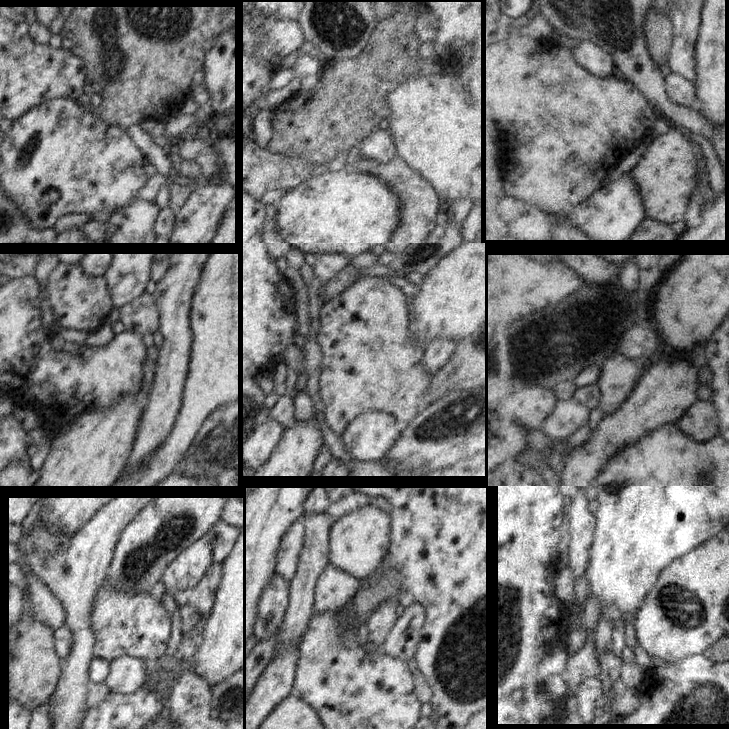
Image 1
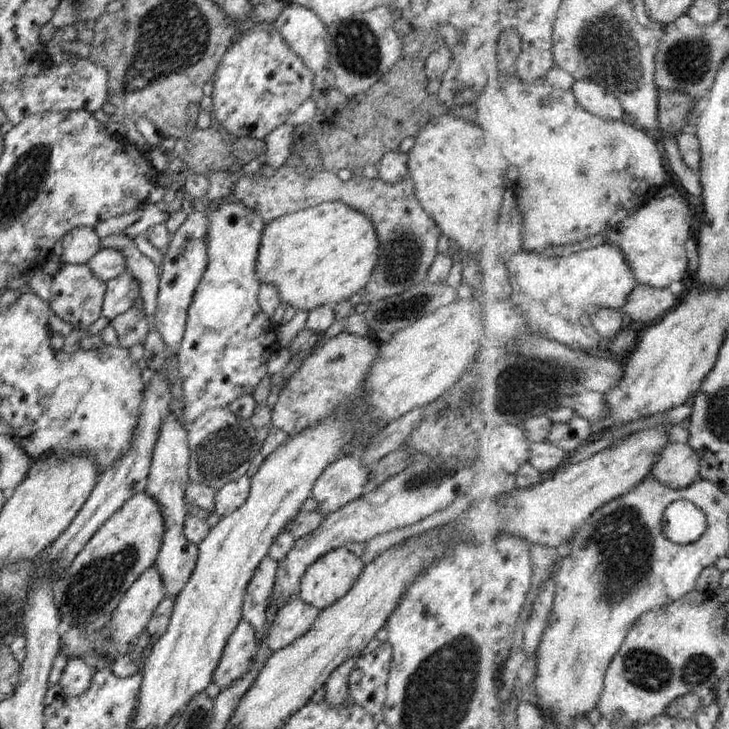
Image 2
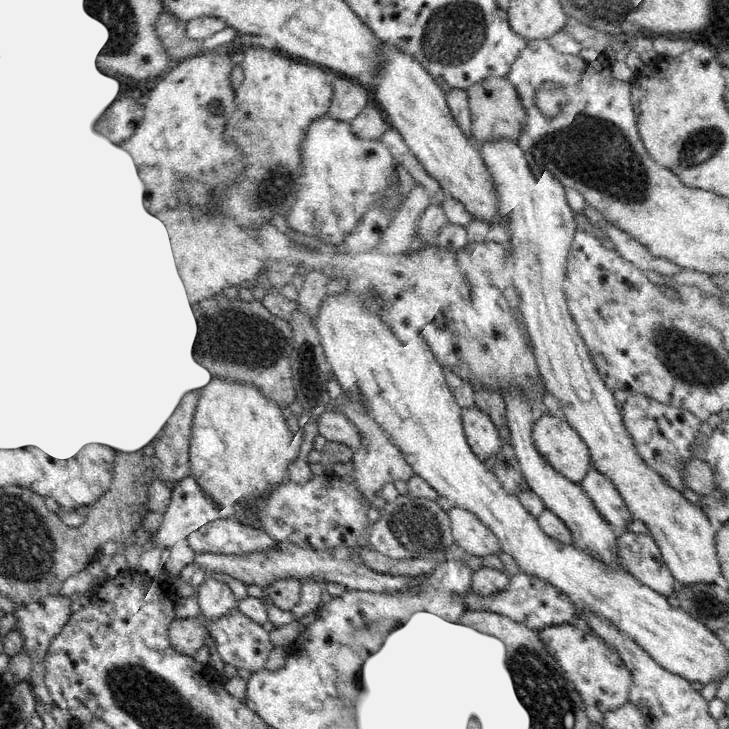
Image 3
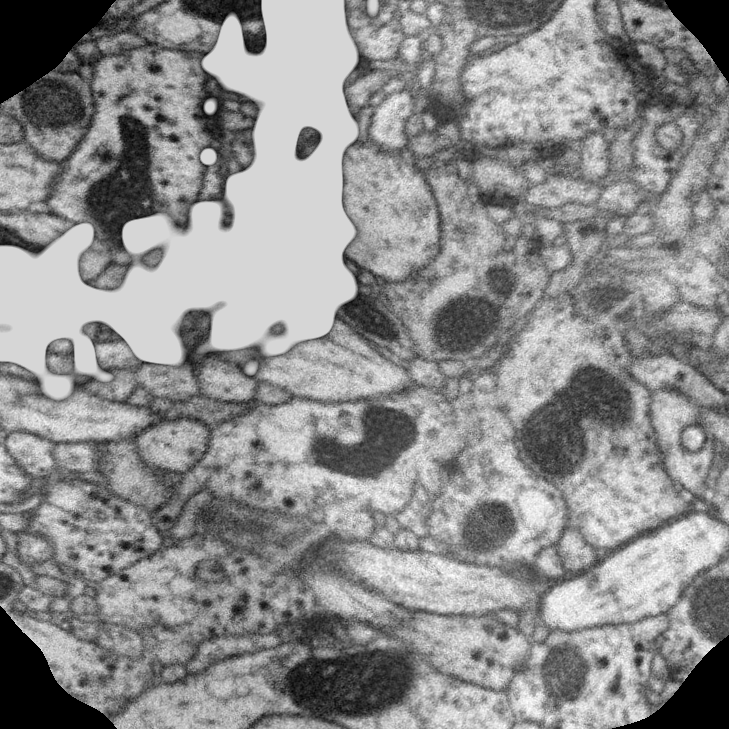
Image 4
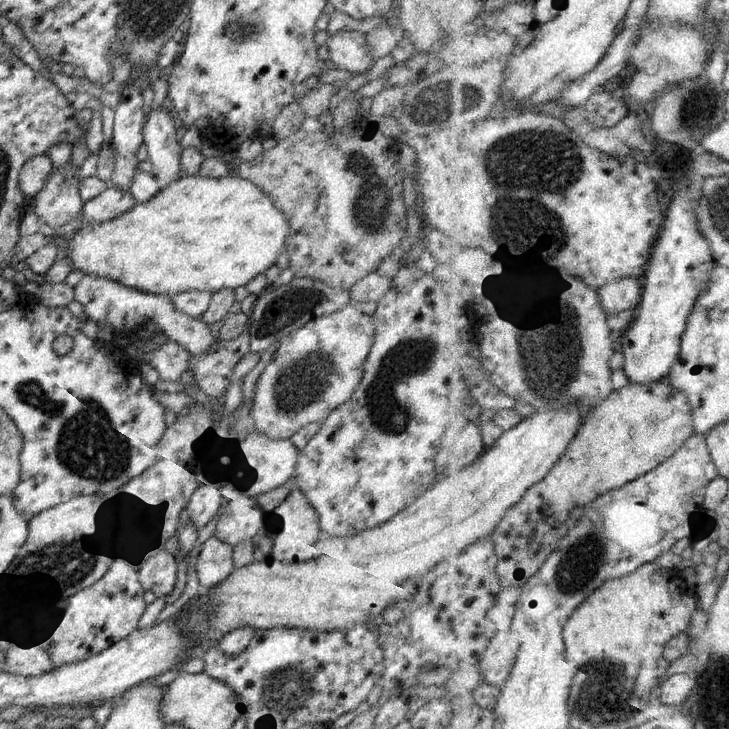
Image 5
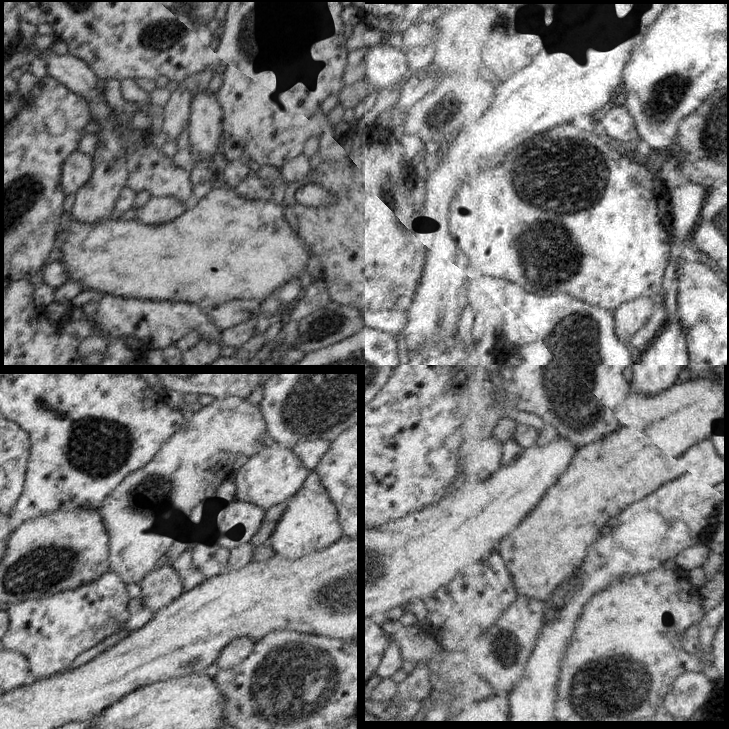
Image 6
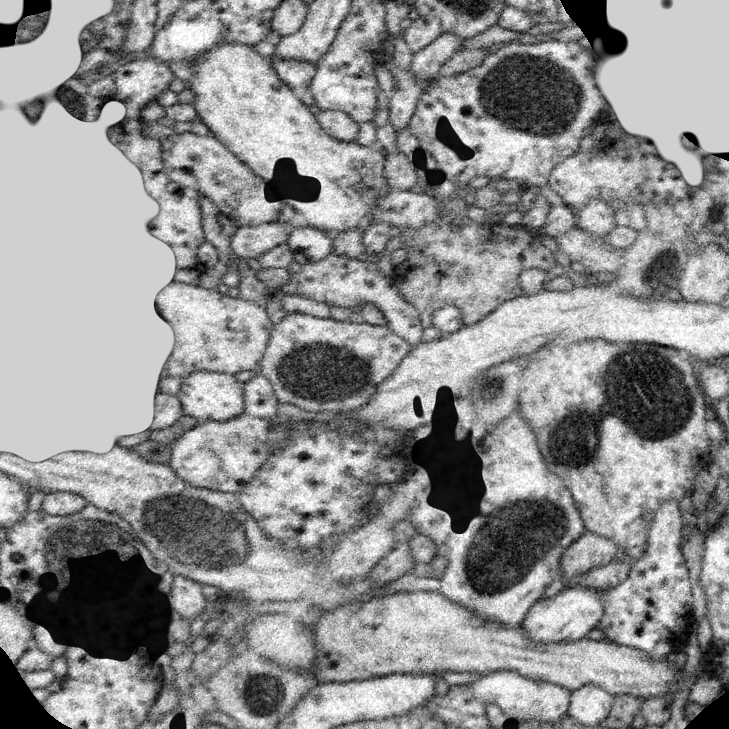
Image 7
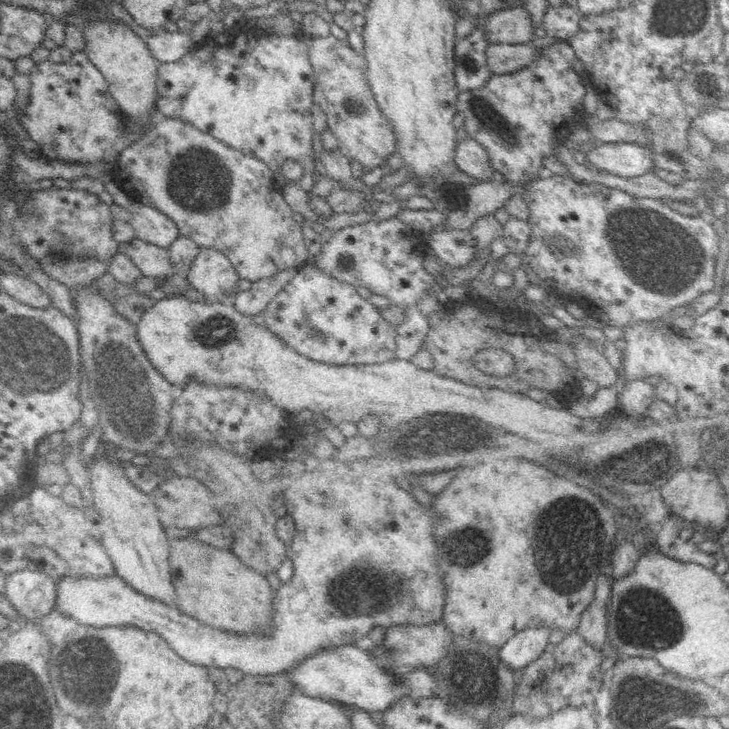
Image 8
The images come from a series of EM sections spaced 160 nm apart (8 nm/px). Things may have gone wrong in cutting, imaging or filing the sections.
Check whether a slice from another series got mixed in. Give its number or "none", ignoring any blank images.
none

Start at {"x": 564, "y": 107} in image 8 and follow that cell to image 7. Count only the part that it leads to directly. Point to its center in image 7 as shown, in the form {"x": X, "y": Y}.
{"x": 345, "y": 82}

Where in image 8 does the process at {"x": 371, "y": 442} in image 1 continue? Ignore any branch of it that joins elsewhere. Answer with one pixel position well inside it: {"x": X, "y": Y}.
{"x": 210, "y": 273}

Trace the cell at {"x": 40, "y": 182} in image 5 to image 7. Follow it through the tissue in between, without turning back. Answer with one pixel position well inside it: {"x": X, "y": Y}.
{"x": 289, "y": 17}

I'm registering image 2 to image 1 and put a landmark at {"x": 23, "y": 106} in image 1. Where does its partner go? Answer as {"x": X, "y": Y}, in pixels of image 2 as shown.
{"x": 34, "y": 117}

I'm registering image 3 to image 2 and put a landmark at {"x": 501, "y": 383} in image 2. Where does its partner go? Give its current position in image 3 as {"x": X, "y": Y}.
{"x": 400, "y": 254}

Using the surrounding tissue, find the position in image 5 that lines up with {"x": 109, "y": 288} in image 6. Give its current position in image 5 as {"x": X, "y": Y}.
{"x": 79, "y": 277}

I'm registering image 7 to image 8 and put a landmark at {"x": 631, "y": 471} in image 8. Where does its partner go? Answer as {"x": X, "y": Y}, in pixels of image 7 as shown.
{"x": 655, "y": 304}

